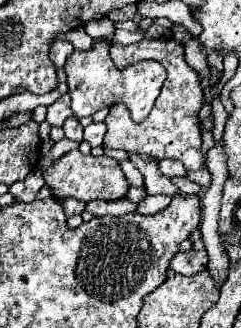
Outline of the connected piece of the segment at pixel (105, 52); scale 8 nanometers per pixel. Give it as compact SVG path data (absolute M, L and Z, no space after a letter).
M95 40L93 50L89 52L73 52L65 64L67 72L67 84L71 94L71 110L77 118L93 116L101 108L109 108L113 104L125 104L131 110L131 118L135 124L143 122L143 118L151 112L159 90L165 82L165 70L159 62L143 60L133 66L127 66L125 70L115 68L111 56L109 56L109 44L105 40Z

